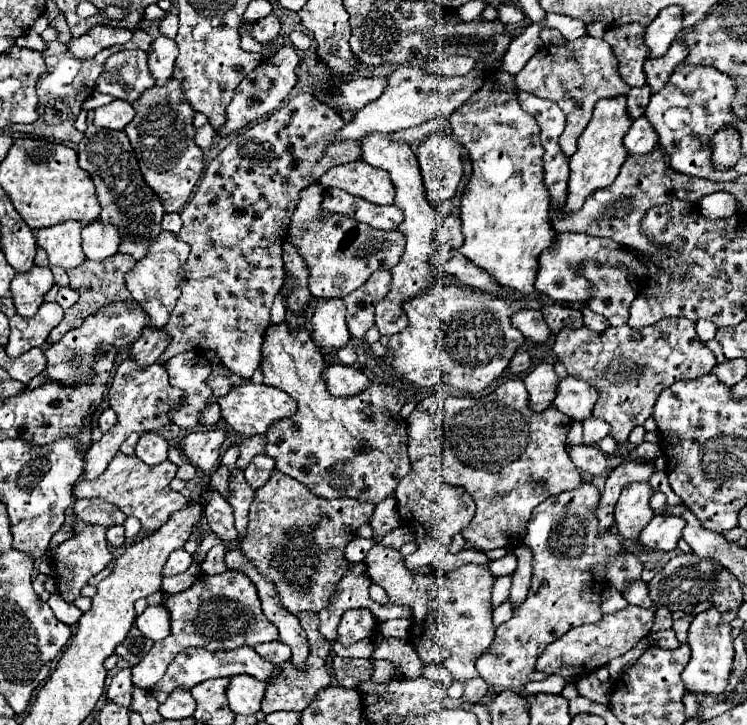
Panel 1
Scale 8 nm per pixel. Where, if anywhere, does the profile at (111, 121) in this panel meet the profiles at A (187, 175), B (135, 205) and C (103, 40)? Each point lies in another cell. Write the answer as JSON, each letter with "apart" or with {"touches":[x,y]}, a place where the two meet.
{"A":{"touches":[132,117]},"B":{"touches":[106,127]},"C":"apart"}

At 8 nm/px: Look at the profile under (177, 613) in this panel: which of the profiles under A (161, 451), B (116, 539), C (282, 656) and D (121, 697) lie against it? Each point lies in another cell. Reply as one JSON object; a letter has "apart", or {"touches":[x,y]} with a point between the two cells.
{"A":"apart","B":"apart","C":{"touches":[265,642]},"D":{"touches":[131,677]}}

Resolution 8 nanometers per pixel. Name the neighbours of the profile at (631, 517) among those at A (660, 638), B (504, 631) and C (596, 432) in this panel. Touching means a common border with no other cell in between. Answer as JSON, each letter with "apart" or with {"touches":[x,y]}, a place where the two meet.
{"A":"apart","B":{"touches":[620,536]},"C":"apart"}

